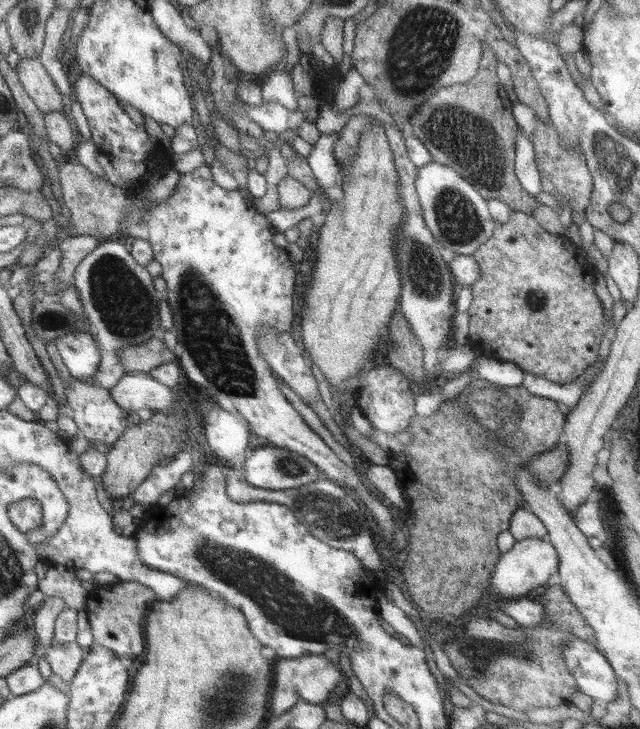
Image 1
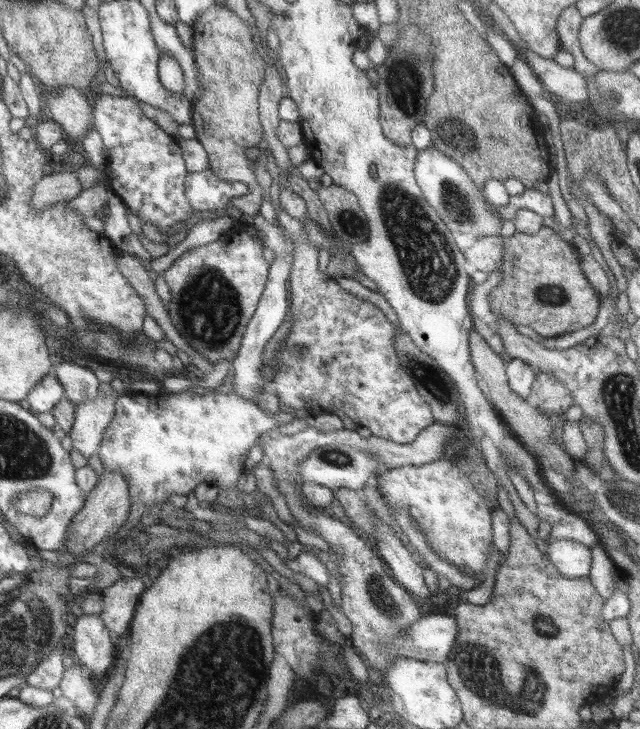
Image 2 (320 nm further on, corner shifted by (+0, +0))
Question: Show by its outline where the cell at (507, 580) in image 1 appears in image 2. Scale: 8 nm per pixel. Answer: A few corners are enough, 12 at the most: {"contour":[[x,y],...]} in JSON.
{"contour":[[548,539],[546,556],[568,579],[588,577],[591,547]]}

